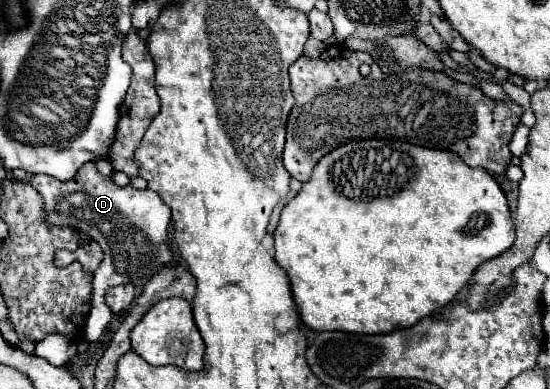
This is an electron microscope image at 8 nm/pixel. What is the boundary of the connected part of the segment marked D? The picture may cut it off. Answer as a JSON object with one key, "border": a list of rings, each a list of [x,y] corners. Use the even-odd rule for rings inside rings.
{"border":[[[86,163],[74,181],[58,181],[46,175],[34,175],[32,187],[44,199],[44,219],[50,225],[72,227],[80,233],[90,235],[102,249],[106,249],[104,265],[100,265],[94,273],[94,295],[92,309],[88,315],[88,323],[84,327],[84,339],[94,343],[100,339],[108,321],[112,319],[112,311],[104,301],[108,289],[136,281],[154,271],[154,267],[166,265],[172,261],[172,251],[168,247],[168,221],[170,209],[162,203],[162,199],[150,191],[138,191],[134,187],[118,187],[110,177],[104,177],[96,163]]]}

